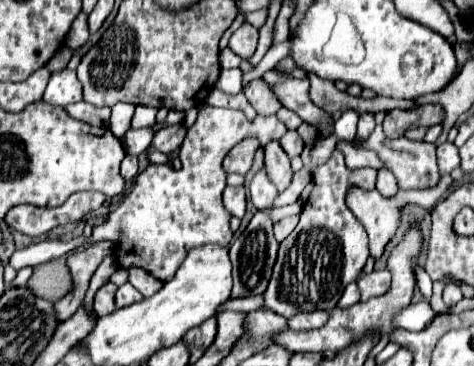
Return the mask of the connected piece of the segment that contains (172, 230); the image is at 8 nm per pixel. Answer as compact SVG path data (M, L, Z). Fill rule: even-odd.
M201 102L197 108L197 120L189 128L179 152L181 168L175 170L167 164L149 164L135 178L135 186L125 194L123 202L109 214L109 220L99 224L89 240L89 244L99 240L117 242L117 262L121 266L141 266L163 282L173 278L189 248L205 244L229 246L231 242L231 214L221 204L225 188L225 170L221 162L225 154L245 136L257 138L265 146L287 132L287 126L281 124L276 115L267 118L257 115L254 120L247 120L245 112L233 108L215 108L207 102Z

